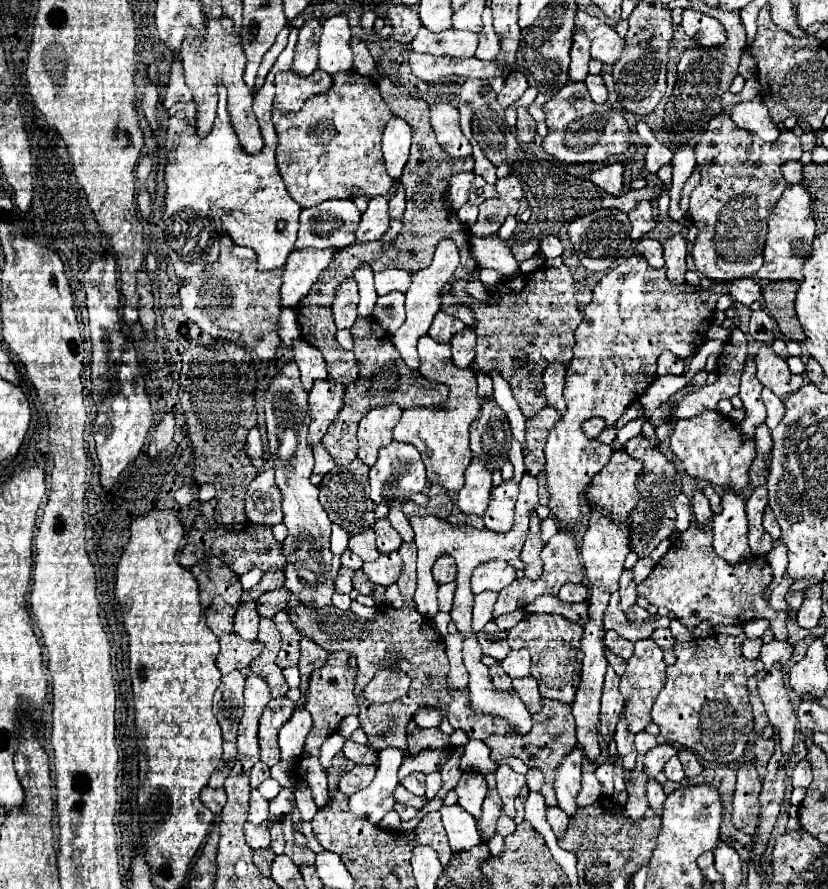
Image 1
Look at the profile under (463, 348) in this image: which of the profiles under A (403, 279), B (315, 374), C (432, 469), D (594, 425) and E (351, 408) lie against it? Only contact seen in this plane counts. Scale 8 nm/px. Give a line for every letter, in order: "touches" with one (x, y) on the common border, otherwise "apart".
A: apart
B: apart
C: touches (453, 362)
D: apart
E: apart

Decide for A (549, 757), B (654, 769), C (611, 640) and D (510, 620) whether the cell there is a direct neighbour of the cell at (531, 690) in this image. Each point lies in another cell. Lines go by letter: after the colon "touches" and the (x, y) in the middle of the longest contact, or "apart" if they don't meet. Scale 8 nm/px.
A: touches (540, 708)
B: apart
C: apart
D: apart

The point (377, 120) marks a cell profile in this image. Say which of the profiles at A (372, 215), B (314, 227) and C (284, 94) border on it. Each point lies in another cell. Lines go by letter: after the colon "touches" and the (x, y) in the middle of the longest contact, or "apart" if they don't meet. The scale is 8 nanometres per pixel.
A: touches (384, 193)
B: touches (328, 199)
C: touches (305, 100)

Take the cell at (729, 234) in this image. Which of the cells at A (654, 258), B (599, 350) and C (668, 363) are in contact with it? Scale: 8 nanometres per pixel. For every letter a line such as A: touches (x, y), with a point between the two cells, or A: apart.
A: apart
B: touches (733, 280)
C: apart

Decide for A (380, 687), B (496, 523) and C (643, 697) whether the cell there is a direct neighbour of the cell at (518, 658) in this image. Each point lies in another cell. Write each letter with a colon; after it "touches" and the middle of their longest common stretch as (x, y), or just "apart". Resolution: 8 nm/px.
A: apart
B: apart
C: apart

